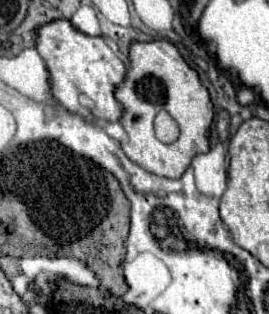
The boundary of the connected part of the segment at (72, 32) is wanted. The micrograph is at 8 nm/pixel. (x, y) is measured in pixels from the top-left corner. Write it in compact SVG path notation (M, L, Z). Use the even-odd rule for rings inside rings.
M57 19L49 27L41 27L37 37L37 51L45 59L51 75L53 97L71 113L85 117L85 121L95 123L97 119L119 121L123 115L123 105L115 99L115 89L125 81L125 63L121 57L105 43L103 37L89 37L79 33L69 21Z

